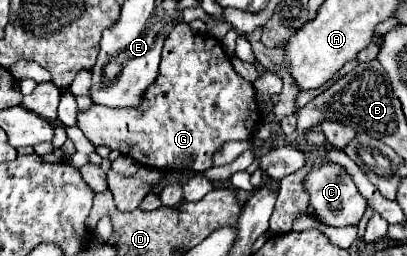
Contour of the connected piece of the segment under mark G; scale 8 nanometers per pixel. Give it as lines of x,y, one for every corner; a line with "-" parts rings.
181,22
177,24
171,34
167,36
165,40
165,46
163,46
163,58
161,58
161,68
159,68
159,76
155,78
155,82
145,90
143,94
143,100
139,106
133,106
133,108
105,108
101,104
93,104
87,112
79,112
79,120
77,120
77,126
83,130
83,134
95,144
95,146
107,146
111,150
119,150
121,154
133,158
135,162
143,164
143,166
153,166
153,168
181,168
185,166
187,170
195,170
195,172
201,172
201,170
207,170
213,166
213,154
221,150
221,146
225,142
231,142
231,140
249,140
253,138
253,132
257,130
257,126
261,124
261,112
259,112
259,106
257,106
257,100
255,100
255,88
251,82
247,82
243,76
239,76
233,66
231,66
231,60
229,56
225,54
221,42
213,36
205,36
205,34
195,34
191,32
189,24

